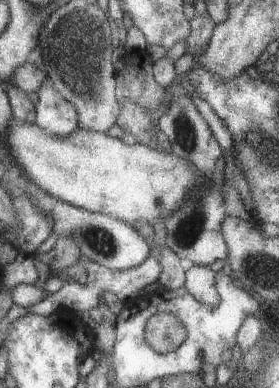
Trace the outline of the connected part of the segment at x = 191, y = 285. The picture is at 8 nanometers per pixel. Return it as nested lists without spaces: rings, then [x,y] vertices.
[[[192,265],[184,272],[184,287],[195,300],[214,307],[220,301],[218,290],[214,285],[214,277],[215,274],[209,266]]]

